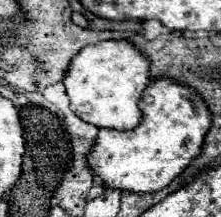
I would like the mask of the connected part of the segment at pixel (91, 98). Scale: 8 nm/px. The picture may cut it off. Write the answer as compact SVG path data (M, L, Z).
M105 40L85 46L71 62L63 80L71 110L97 128L133 130L141 124L141 94L151 82L149 58L139 54L131 40Z

